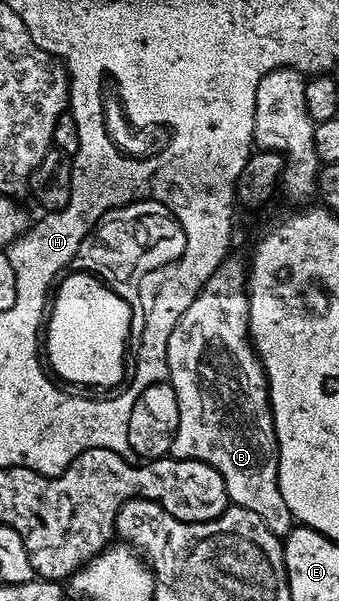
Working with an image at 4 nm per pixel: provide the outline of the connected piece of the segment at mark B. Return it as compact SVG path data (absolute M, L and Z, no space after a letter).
M228 257L216 269L216 273L212 273L212 277L208 277L208 281L204 285L204 289L196 297L196 301L192 301L192 305L188 305L188 309L184 309L184 317L180 317L180 321L176 321L176 329L172 329L172 337L168 337L166 373L168 382L175 389L176 401L179 402L179 427L175 431L169 454L175 459L195 459L196 461L204 461L208 465L212 465L212 469L216 469L216 473L220 473L220 477L224 477L224 485L228 489L228 497L233 506L243 507L252 513L256 513L256 517L260 517L260 521L264 521L264 525L268 525L271 533L279 537L285 537L296 526L296 520L294 514L288 509L288 505L284 502L284 497L280 497L278 442L276 441L276 429L274 428L274 418L270 408L270 390L266 388L266 371L262 368L262 361L258 358L258 353L255 351L253 343L250 342L248 267L243 260L241 263L240 260L234 259L234 257Z

